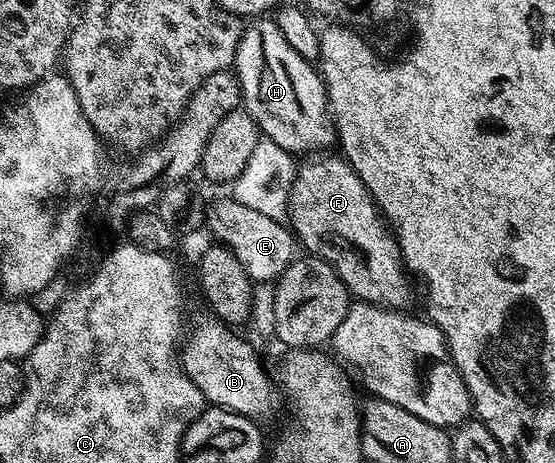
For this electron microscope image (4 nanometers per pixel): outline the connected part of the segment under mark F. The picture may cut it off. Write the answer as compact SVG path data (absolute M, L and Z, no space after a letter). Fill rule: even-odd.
M333 154L314 155L314 160L294 171L288 227L308 255L322 258L334 267L354 299L404 309L411 290L401 249L357 171L340 155L329 155Z

